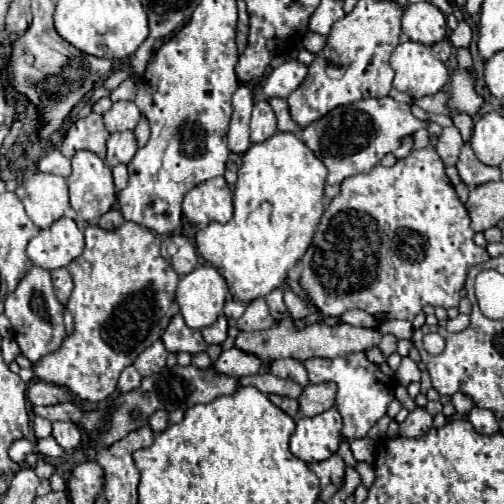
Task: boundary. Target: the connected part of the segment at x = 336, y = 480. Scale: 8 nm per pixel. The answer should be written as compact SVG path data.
M335 453L325 461L319 463L311 463L309 469L319 477L321 481L321 499L325 503L331 501L331 497L339 491L339 487L343 485L343 473L345 473L345 463L343 459Z

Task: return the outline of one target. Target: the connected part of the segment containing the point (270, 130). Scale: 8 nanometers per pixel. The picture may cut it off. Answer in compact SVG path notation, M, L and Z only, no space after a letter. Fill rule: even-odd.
M259 99L251 117L251 143L263 143L277 133L275 111L265 99Z

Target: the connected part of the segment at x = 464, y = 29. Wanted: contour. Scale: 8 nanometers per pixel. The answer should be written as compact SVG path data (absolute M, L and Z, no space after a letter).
M461 21L459 27L457 27L447 39L451 41L451 45L453 45L455 49L469 47L469 43L471 43L471 27L469 27L465 21Z

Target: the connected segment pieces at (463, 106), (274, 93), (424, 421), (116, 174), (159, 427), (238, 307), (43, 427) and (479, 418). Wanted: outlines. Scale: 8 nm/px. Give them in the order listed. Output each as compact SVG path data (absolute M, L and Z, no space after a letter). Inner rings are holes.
M459 69L451 79L451 91L449 91L449 105L455 111L463 111L469 115L475 115L479 107L483 105L483 99L475 93L475 73L467 73L465 69Z
M287 61L279 65L277 69L273 69L267 83L263 85L261 89L263 95L265 97L287 97L301 85L301 81L307 75L307 69L309 67L301 61Z
M417 407L417 409L411 411L409 417L401 423L399 435L401 435L401 437L409 437L409 439L417 439L417 437L423 437L431 427L433 427L433 417L427 413L427 409Z
M121 163L113 169L113 179L115 179L115 189L121 191L127 185L127 167Z
M155 411L153 415L151 415L151 419L149 419L149 425L151 425L151 429L155 431L155 433L161 433L165 427L167 427L167 411Z
M229 299L229 301L225 303L225 315L227 315L227 317L239 319L243 313L245 313L245 305L243 305L243 303L233 301L233 299Z
M35 415L35 419L33 419L33 431L35 431L35 437L37 437L37 439L49 437L49 435L51 435L51 421L45 419L45 417Z
M473 407L469 413L469 421L473 423L475 431L483 433L483 435L493 435L499 431L499 421L495 419L493 411L481 409L481 407Z

